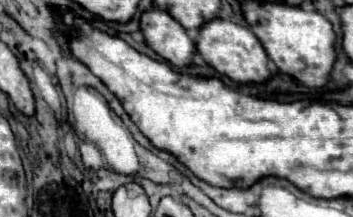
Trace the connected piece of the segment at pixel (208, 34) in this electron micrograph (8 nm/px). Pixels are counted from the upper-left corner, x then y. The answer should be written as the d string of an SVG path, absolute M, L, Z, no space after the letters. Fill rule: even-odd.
M218 16L200 26L196 38L196 50L206 64L210 64L216 72L232 78L234 82L266 82L272 74L268 56L264 54L264 48L252 34L252 30Z

